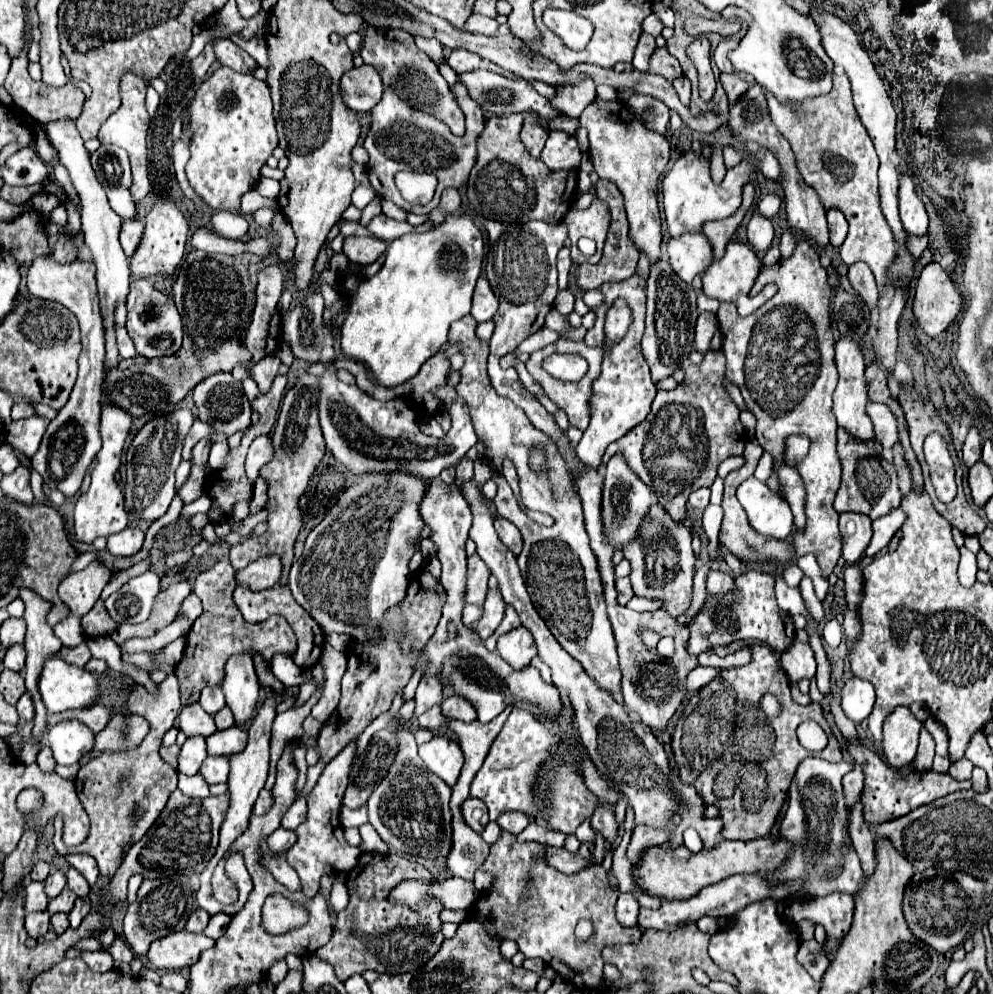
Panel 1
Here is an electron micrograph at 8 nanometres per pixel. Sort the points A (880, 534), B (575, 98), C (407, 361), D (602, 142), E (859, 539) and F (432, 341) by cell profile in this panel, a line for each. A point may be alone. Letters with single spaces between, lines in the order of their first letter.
A
B
C F
D
E

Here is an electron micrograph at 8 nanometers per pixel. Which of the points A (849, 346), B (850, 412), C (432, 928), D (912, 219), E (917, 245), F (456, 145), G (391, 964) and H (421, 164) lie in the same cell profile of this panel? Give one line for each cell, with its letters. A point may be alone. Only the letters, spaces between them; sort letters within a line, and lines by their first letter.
A B
C G
D
E
F H

